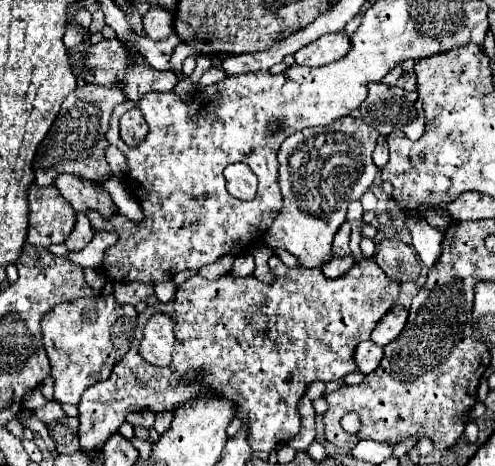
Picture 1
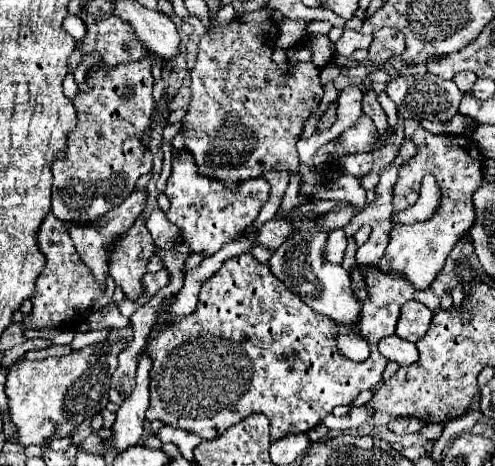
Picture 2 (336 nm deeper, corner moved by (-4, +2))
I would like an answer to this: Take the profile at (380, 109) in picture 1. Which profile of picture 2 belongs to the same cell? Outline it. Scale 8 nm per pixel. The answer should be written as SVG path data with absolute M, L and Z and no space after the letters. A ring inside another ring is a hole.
M414 74L414 76L406 76L406 78L396 78L388 84L386 92L396 102L402 118L414 118L414 120L426 118L432 122L434 120L436 122L452 120L452 116L458 114L458 104L462 100L462 92L458 90L458 86L452 80L440 80L438 76L432 78L430 74L424 74L424 76Z

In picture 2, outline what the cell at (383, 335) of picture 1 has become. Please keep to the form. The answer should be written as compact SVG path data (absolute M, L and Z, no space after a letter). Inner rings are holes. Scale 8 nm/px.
M410 300L404 304L404 308L400 312L396 334L404 340L418 342L420 338L426 336L432 316L434 316L434 312L430 308L426 308L424 304L420 304L416 300Z

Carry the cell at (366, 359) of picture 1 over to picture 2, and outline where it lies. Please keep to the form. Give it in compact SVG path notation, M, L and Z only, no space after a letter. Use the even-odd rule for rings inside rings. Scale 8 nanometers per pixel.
M386 336L378 342L378 350L382 356L386 356L392 362L398 362L400 366L410 366L418 360L418 348L416 344L400 338L400 336Z

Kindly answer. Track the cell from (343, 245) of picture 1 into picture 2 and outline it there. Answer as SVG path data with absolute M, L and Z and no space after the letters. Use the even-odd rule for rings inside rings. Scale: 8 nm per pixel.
M332 230L328 234L328 240L326 240L326 246L324 246L324 256L328 262L334 262L334 264L340 264L342 258L344 258L344 250L346 250L346 236L344 236L344 230Z

